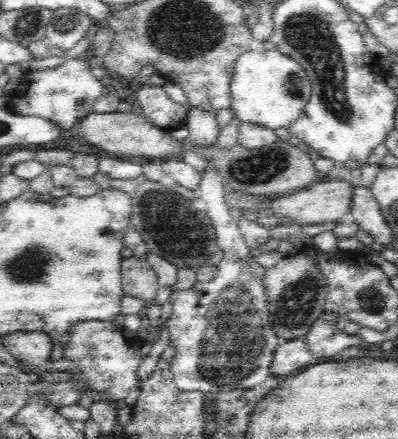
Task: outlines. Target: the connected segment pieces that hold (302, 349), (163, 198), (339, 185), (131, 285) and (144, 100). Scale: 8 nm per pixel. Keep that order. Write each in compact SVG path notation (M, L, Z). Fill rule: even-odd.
M304 338L292 340L277 347L270 370L274 377L284 379L308 368L312 360L314 358Z
M98 172L93 178L102 190L118 189L132 197L134 212L130 218L131 226L142 235L149 252L170 262L178 270L198 271L202 266L213 264L212 256L219 250L216 245L216 231L202 204L175 193L167 182L152 182L144 176L136 180L118 180Z
M319 179L308 189L273 198L266 205L270 206L272 213L278 215L278 217L294 217L296 221L308 224L337 223L344 214L351 212L352 198L354 198L356 185L358 185L358 181L355 180Z
M126 258L121 265L123 294L153 303L158 290L158 276L144 258Z
M139 86L135 91L136 104L152 124L173 131L182 126L187 118L184 105L168 98L162 86Z

